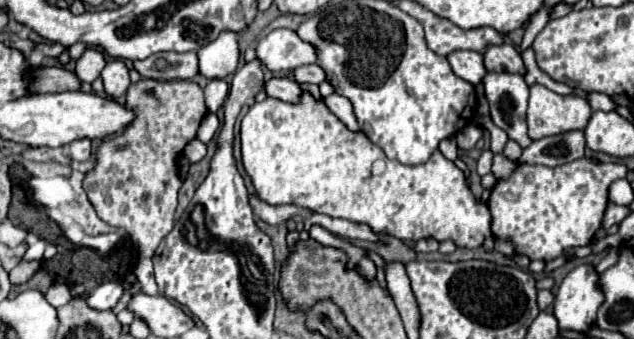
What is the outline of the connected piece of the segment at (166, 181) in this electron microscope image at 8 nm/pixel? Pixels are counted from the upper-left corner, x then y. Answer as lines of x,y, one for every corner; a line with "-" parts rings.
147,78
129,86
127,106
139,114
135,126
101,142
97,166
87,174
83,184
99,218
115,228
125,228
141,256
153,256
159,242
175,226
177,192
181,186
175,156
195,138
195,132
207,114
207,106
203,90
195,82
157,82

